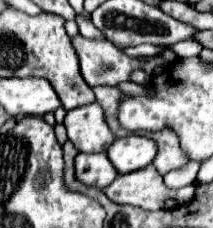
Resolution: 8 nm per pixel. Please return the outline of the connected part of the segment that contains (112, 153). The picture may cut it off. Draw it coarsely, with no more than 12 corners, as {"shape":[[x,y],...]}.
{"shape":[[133,134],[115,140],[107,156],[119,174],[149,166],[153,140]]}

